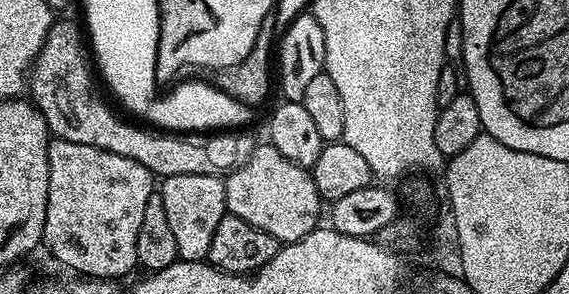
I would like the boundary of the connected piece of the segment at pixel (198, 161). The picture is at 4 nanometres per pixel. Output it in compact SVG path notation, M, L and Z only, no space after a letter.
M59 18L53 23L28 76L29 98L49 125L51 136L76 141L76 145L96 145L96 149L108 149L108 153L120 153L120 157L132 157L132 161L140 161L155 177L184 173L225 177L252 157L256 140L246 129L178 134L159 133L125 123L94 88L94 79L82 52L84 31L79 27L70 19Z

